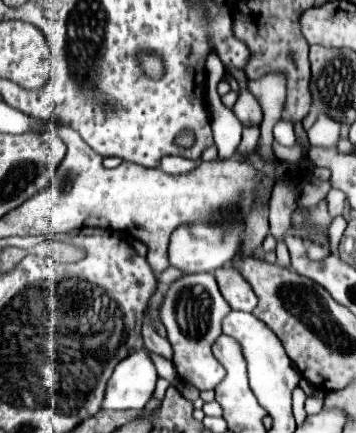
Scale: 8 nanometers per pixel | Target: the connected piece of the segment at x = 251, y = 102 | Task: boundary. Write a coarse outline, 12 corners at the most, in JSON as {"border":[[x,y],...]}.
{"border":[[241,87],[235,113],[243,125],[261,123],[257,99]]}

